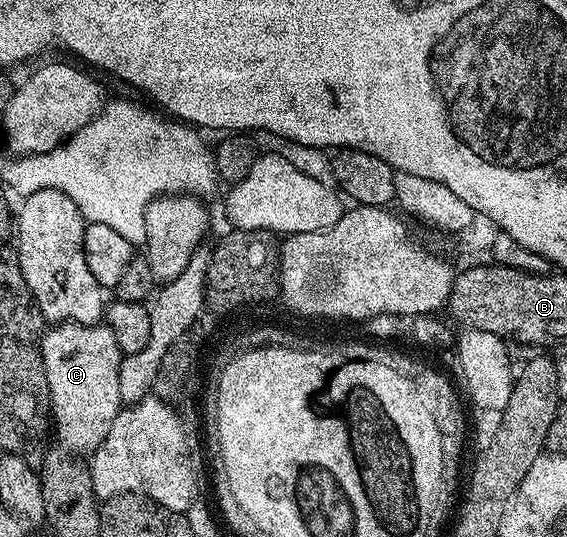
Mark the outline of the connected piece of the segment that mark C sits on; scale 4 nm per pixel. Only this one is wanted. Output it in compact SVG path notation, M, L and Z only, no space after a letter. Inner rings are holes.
M58 322L42 333L42 361L44 374L48 378L52 432L58 435L57 443L71 454L92 454L108 438L112 422L124 405L120 398L120 366L122 351L118 349L116 334L104 322L96 324L72 324Z

